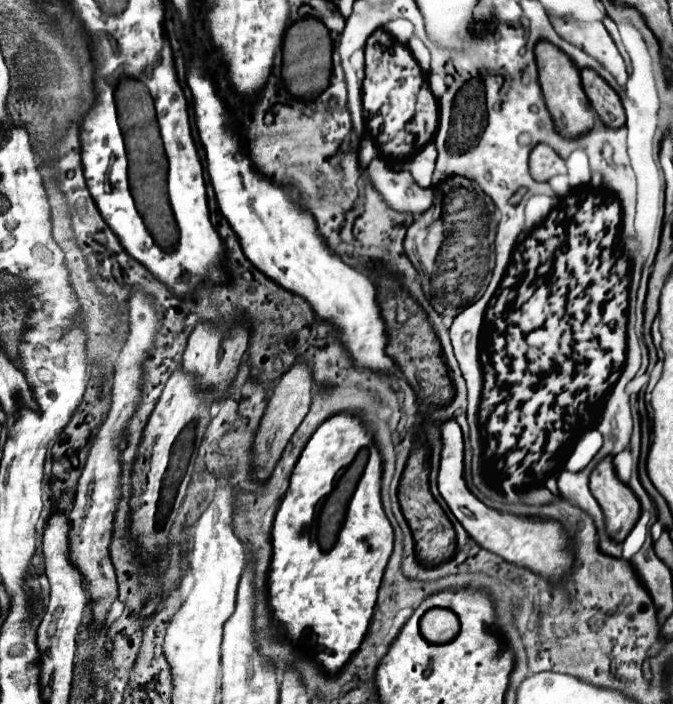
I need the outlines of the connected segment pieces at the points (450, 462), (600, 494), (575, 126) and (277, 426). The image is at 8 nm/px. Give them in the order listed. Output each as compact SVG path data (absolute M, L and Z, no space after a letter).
M447 421L441 425L443 451L441 451L441 469L439 469L439 493L449 505L451 513L469 533L469 537L481 545L483 549L497 553L505 561L513 565L521 565L535 575L547 579L549 583L561 583L571 575L571 567L575 563L573 543L567 531L563 531L561 523L555 519L539 519L503 513L481 503L467 487L463 479L463 433L455 421Z
M611 455L603 457L591 471L589 487L605 513L609 537L621 543L637 521L641 505L635 493L623 481L619 481Z
M539 41L535 45L535 59L539 67L539 85L545 95L545 103L549 105L549 111L557 123L557 129L565 135L581 135L593 127L593 113L589 99L581 85L579 67L569 59L567 53L563 53L559 47L555 47L549 41Z
M297 359L289 371L285 371L277 383L277 387L273 389L273 395L269 399L269 405L267 405L267 411L263 415L263 421L259 425L259 431L257 431L257 437L255 437L255 479L269 479L277 459L281 457L281 451L285 449L287 441L291 439L291 435L295 433L295 429L301 425L303 417L307 415L309 411L309 405L311 405L311 393L313 393L313 375L311 375L311 369L301 361Z

